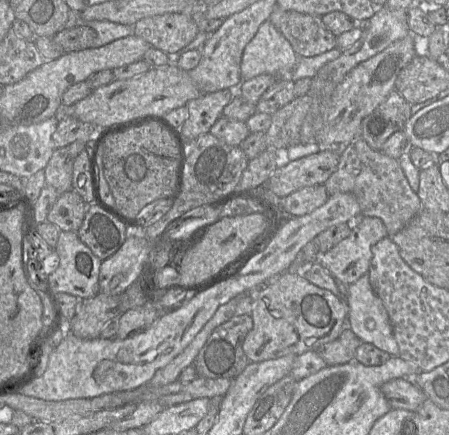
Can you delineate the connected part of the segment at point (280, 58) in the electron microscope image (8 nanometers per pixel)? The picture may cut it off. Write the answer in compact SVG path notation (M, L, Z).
M267 20L260 25L243 50L241 77L242 80L261 74L270 74L277 78L288 77L298 61L299 56L289 41Z

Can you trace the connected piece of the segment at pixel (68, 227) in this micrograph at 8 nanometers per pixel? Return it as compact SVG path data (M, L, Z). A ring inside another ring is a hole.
M70 189L58 197L47 216L47 221L56 225L60 231L77 232L83 223L87 207L88 204L81 196Z

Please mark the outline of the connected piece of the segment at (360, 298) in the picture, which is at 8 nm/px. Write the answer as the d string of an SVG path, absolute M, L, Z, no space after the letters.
M364 274L348 286L346 326L360 339L391 357L399 356L388 313Z

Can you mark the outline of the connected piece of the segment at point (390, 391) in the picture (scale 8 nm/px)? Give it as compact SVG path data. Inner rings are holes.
M396 378L385 382L381 391L392 409L416 411L427 395L418 388L412 379Z

